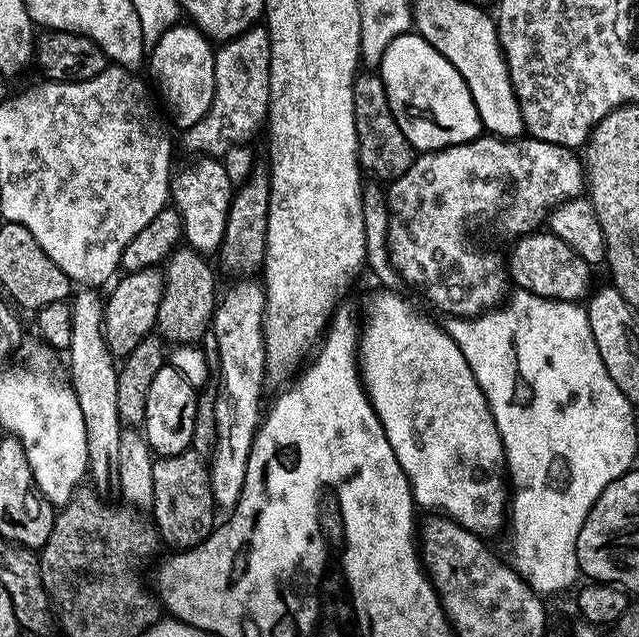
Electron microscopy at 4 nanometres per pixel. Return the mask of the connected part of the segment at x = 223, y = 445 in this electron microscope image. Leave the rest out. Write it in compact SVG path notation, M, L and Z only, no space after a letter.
M238 280L235 286L230 286L221 291L214 308L214 321L212 323L212 338L218 345L218 362L216 358L216 370L222 373L222 386L220 385L220 397L216 400L216 444L212 457L209 459L210 487L214 497L215 507L219 511L233 511L238 505L242 489L244 488L244 476L248 472L248 456L252 452L254 436L260 425L260 410L258 405L262 402L262 381L268 378L266 372L266 341L262 335L262 318L266 315L266 292L261 285L254 280Z

